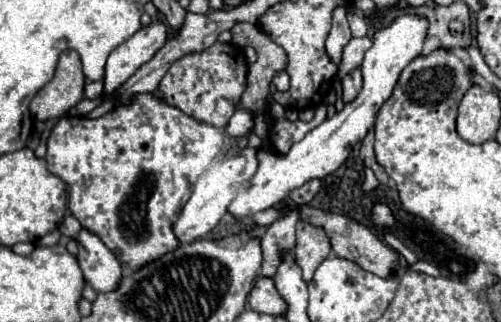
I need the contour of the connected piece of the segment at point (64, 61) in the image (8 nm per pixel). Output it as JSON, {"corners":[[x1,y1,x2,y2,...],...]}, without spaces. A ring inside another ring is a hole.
{"corners":[[64,50,60,54,54,78,32,98,30,112,34,118,46,122,62,118,84,98,84,74,80,56,76,50]]}

